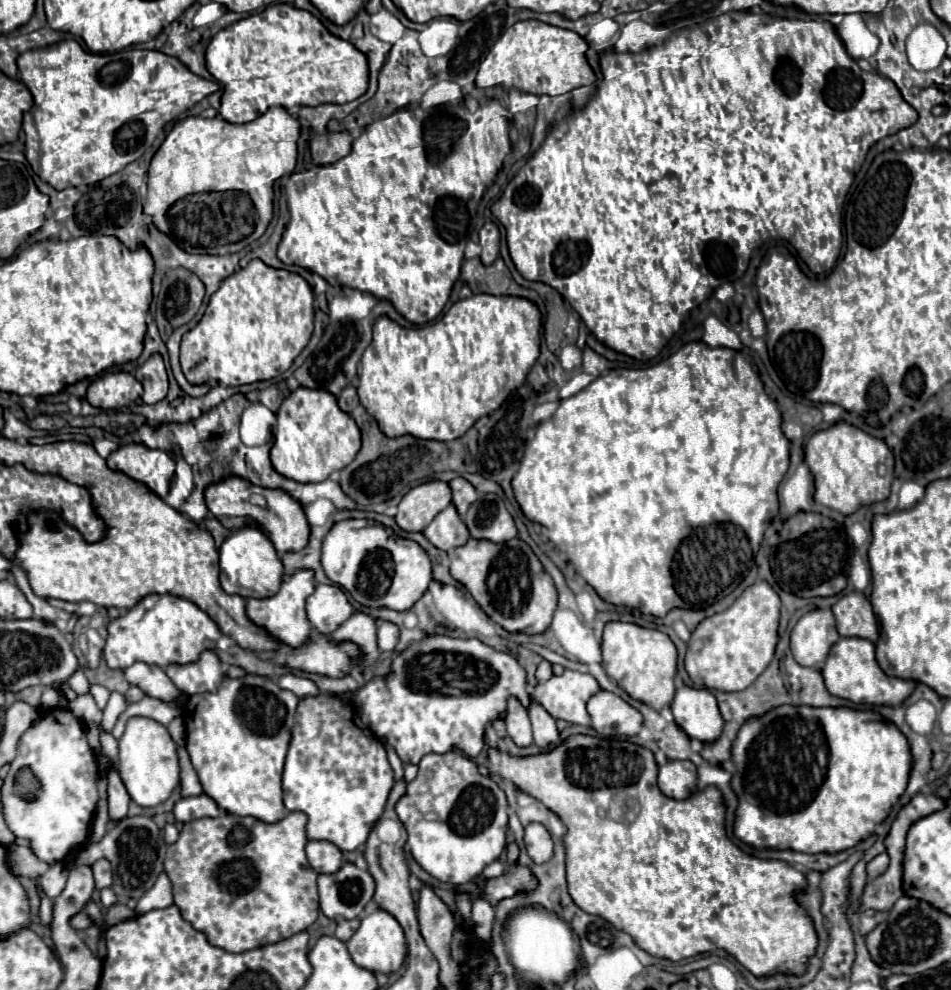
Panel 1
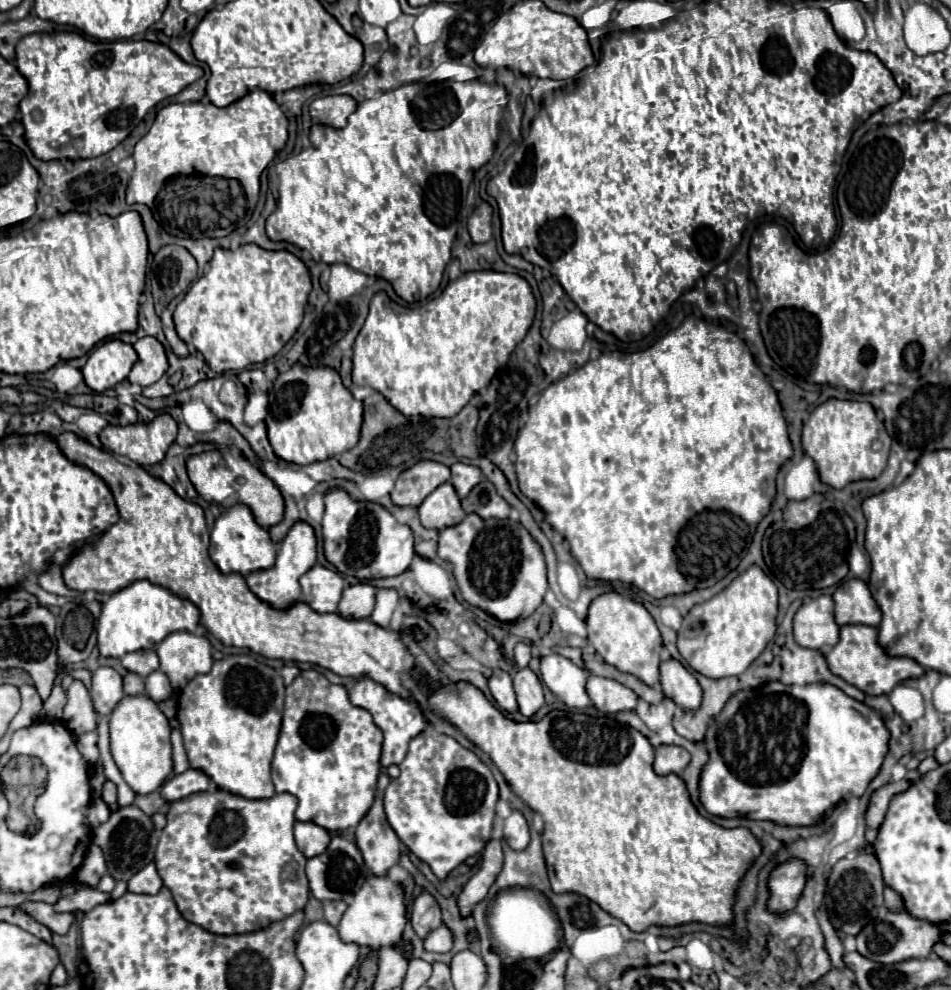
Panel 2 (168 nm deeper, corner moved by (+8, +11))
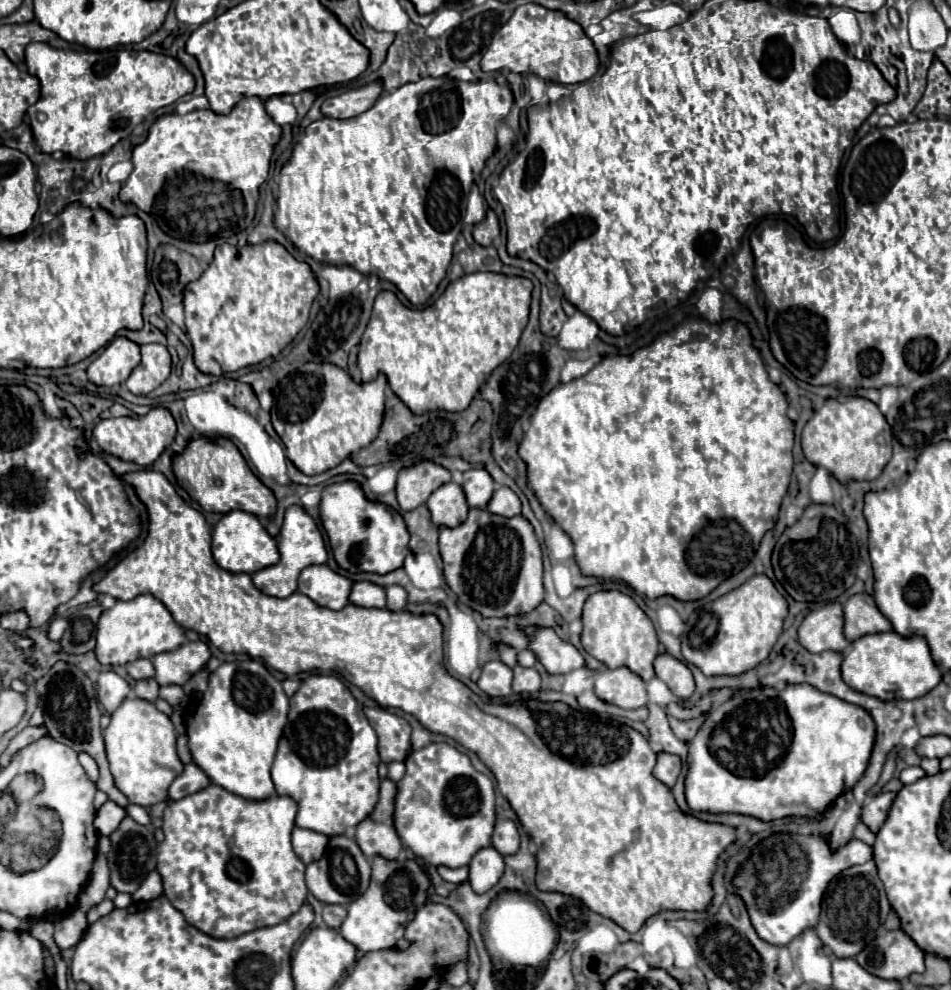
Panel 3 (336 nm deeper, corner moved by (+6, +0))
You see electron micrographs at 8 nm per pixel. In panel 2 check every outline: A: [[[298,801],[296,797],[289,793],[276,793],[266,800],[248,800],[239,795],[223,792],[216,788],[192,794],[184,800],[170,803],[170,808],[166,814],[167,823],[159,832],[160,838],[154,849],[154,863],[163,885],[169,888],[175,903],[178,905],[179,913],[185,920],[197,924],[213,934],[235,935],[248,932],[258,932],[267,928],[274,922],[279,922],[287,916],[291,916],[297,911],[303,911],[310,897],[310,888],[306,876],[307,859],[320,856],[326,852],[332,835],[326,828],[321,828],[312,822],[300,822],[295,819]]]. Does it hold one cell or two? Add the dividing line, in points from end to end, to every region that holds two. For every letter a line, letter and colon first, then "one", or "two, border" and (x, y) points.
A: two, border (295, 820), (293, 827), (295, 845), (307, 858)

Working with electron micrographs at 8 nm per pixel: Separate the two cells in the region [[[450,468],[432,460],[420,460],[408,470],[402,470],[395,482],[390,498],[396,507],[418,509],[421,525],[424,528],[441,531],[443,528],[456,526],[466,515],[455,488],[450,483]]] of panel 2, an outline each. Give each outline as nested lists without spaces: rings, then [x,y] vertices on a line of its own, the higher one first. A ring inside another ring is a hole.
[[[420,460],[408,470],[402,470],[395,482],[390,498],[396,507],[416,508],[423,500],[439,488],[450,482],[450,468],[432,460]]]
[[[450,482],[433,490],[418,507],[418,516],[424,528],[441,531],[456,526],[466,515],[461,501]]]

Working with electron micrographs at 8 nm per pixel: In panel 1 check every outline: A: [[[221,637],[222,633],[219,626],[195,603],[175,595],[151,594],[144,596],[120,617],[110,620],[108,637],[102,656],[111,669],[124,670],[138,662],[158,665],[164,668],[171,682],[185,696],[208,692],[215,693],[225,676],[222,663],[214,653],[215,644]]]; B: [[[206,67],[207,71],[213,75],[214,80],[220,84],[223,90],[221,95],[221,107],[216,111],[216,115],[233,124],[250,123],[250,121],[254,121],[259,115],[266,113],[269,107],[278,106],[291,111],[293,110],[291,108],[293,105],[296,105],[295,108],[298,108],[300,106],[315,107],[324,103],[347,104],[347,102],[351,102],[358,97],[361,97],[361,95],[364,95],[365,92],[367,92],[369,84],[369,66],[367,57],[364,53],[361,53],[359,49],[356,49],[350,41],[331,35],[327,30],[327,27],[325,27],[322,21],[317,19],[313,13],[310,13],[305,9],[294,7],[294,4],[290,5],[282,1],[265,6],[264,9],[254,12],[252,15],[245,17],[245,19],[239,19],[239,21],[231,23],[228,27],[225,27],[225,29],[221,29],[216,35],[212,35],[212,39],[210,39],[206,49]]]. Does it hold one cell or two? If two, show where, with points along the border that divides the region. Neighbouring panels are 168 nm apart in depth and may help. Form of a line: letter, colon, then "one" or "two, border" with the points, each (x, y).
A: two, border (213, 650), (204, 650), (191, 662), (173, 662), (163, 667)
B: one

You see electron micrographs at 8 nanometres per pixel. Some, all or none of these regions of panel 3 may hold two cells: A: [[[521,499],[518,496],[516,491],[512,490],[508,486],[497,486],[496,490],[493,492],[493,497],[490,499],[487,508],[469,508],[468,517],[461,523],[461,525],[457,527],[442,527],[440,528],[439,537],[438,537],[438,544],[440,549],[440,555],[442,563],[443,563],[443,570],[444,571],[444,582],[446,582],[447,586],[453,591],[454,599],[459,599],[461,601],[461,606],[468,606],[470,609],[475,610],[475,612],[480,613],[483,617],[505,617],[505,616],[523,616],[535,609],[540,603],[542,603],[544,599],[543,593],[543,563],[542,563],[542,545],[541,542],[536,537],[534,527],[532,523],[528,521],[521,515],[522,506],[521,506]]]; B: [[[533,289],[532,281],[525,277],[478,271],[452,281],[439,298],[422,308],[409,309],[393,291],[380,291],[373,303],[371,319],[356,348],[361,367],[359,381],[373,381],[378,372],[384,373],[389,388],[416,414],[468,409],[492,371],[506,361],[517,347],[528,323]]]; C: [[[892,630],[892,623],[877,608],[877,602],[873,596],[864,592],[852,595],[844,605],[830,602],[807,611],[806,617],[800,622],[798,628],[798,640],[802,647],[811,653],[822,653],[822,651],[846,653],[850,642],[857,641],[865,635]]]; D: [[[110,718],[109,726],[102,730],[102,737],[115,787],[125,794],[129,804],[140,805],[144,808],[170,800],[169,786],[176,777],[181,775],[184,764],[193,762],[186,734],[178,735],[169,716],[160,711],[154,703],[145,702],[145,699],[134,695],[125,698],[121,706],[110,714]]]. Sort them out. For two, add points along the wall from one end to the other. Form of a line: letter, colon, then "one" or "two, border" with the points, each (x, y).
A: two, border (486, 508), (495, 514), (501, 514), (505, 517), (520, 514)
B: one
C: two, border (843, 605), (843, 633), (849, 642)
D: two, border (178, 735), (175, 739), (176, 752), (183, 764)

